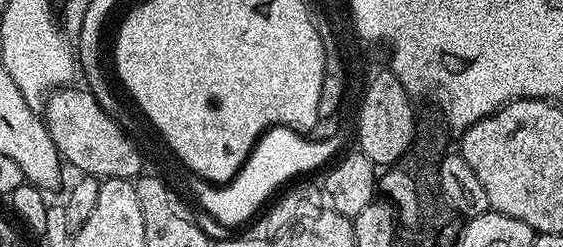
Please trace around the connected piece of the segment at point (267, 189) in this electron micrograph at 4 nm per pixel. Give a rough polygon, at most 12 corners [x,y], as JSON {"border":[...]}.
{"border":[[268,130],[230,183],[194,180],[198,206],[245,222],[282,183],[321,166],[335,135]]}

